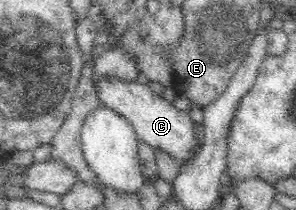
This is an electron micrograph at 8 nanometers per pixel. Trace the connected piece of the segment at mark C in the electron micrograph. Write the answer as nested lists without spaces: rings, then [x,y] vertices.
[[[105,76],[97,82],[95,87],[101,104],[127,118],[140,142],[146,142],[152,149],[160,149],[160,152],[169,154],[181,165],[192,162],[192,158],[200,152],[201,130],[197,124],[192,122],[188,111],[176,109],[173,104],[165,101],[160,94],[152,91],[149,84],[120,81],[116,77]]]

